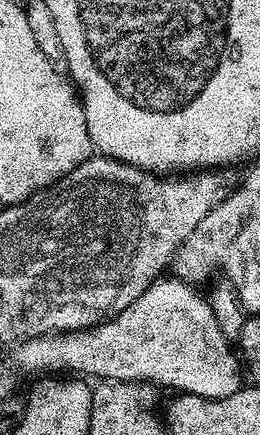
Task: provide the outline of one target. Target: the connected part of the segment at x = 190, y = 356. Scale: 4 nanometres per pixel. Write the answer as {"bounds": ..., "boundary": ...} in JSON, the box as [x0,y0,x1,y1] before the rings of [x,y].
{"bounds":[18,276,242,398],"boundary":[[[161,276],[148,285],[146,292],[142,292],[140,299],[130,304],[130,308],[96,326],[70,334],[43,334],[24,339],[18,346],[20,358],[24,362],[54,362],[77,375],[97,374],[97,379],[110,382],[147,382],[162,388],[173,386],[173,391],[203,398],[234,396],[234,392],[242,388],[241,359],[233,343],[222,332],[218,320],[214,320],[207,297],[196,290],[199,289],[191,282],[183,282],[175,276]]]}

